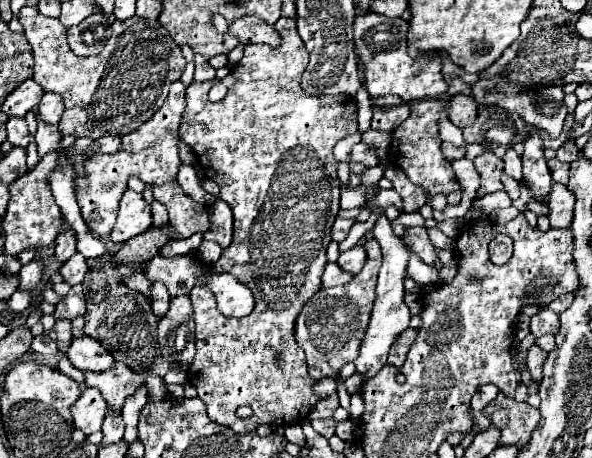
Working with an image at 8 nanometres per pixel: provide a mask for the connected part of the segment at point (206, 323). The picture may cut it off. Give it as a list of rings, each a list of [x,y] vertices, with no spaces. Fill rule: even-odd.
[[[280,17],[274,23],[274,29],[278,31],[278,35],[282,39],[280,45],[278,47],[270,47],[270,45],[246,45],[244,47],[244,57],[222,79],[222,83],[228,87],[228,93],[226,93],[226,97],[222,101],[218,101],[218,103],[208,101],[208,91],[214,85],[214,81],[204,81],[204,83],[196,83],[194,81],[192,85],[188,85],[188,91],[186,91],[186,111],[182,115],[182,125],[180,125],[180,139],[194,151],[194,155],[198,159],[198,165],[208,167],[204,175],[208,179],[212,179],[212,181],[218,183],[218,187],[220,187],[218,199],[226,201],[230,205],[232,213],[234,213],[234,239],[232,239],[230,247],[222,251],[222,257],[216,261],[216,265],[212,265],[212,269],[234,273],[236,279],[240,279],[242,283],[246,283],[252,289],[254,297],[256,297],[256,305],[254,305],[252,315],[246,315],[242,319],[234,319],[234,317],[222,315],[216,309],[214,295],[210,295],[210,291],[206,291],[206,287],[194,287],[194,291],[190,293],[192,307],[194,307],[194,319],[196,319],[196,357],[194,357],[194,361],[188,367],[188,383],[192,383],[198,389],[198,397],[206,403],[210,419],[214,419],[214,421],[218,421],[222,425],[232,427],[232,430],[238,434],[244,434],[244,431],[256,431],[258,425],[270,425],[275,429],[277,427],[292,425],[292,423],[302,423],[310,415],[312,407],[320,401],[320,397],[312,391],[312,387],[314,387],[316,381],[308,373],[304,351],[294,341],[294,325],[296,325],[298,313],[302,311],[304,303],[320,289],[320,277],[322,277],[322,271],[324,271],[324,265],[326,265],[326,247],[330,243],[330,227],[332,227],[332,223],[336,219],[336,213],[340,209],[340,205],[338,205],[338,199],[340,199],[338,185],[340,185],[340,181],[336,177],[336,159],[332,155],[332,147],[334,147],[334,143],[338,139],[342,139],[348,133],[354,133],[358,129],[358,121],[356,121],[356,109],[358,107],[356,107],[356,99],[354,97],[350,97],[350,95],[312,97],[312,95],[306,95],[300,89],[298,81],[300,81],[302,71],[306,69],[308,51],[306,51],[304,43],[302,43],[302,39],[300,39],[300,35],[296,31],[296,19]],[[240,405],[251,407],[252,416],[247,419],[237,417],[236,409]]]

